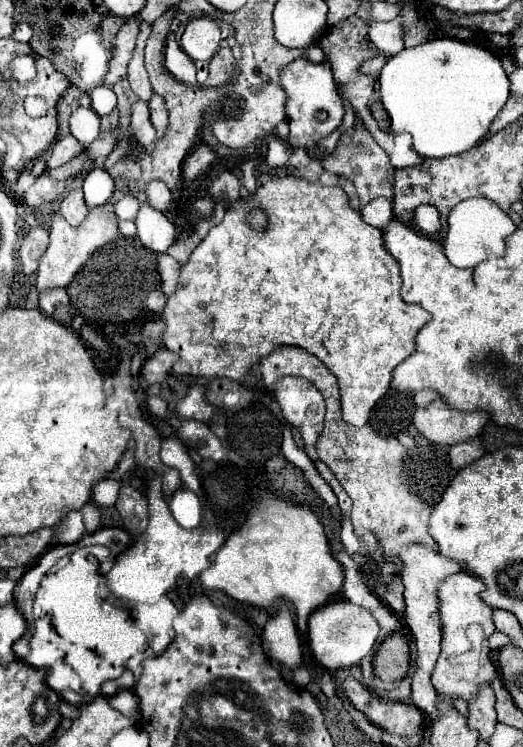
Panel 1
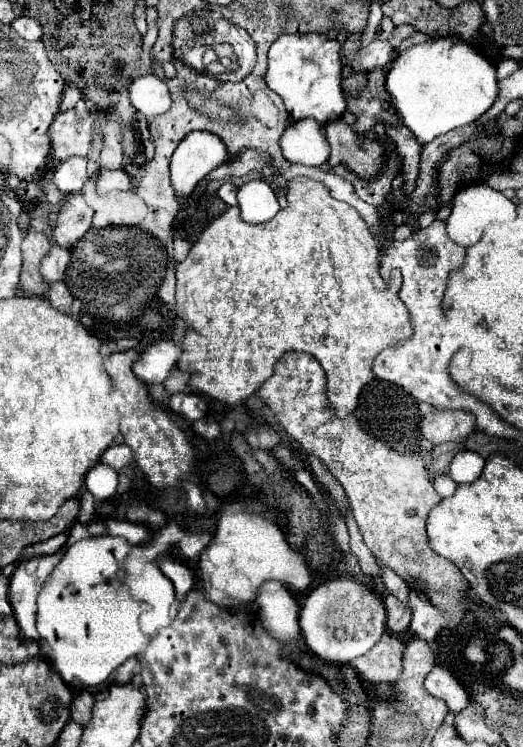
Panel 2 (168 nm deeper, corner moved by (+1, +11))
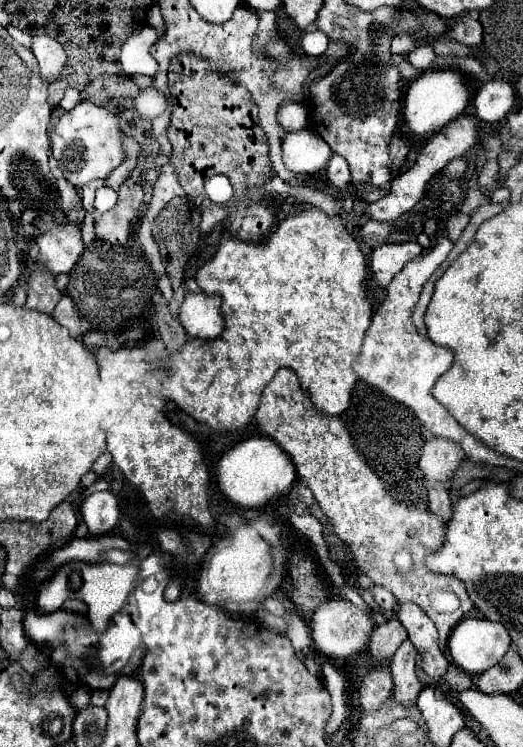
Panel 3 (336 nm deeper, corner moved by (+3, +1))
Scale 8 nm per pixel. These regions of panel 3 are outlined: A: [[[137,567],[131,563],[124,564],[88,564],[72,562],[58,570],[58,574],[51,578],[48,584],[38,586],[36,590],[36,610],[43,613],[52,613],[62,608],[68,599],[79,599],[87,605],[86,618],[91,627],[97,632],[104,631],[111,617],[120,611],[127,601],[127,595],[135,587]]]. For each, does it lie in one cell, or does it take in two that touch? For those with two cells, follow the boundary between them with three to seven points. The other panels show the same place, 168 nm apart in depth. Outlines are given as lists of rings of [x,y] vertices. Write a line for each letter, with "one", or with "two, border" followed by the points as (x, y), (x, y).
A: one

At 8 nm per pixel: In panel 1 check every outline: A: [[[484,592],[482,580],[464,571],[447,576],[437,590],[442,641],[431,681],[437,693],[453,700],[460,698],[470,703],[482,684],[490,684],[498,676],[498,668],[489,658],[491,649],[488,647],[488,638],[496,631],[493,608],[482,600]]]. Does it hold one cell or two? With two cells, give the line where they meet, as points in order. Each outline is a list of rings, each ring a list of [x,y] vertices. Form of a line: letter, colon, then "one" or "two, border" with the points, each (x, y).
A: one

